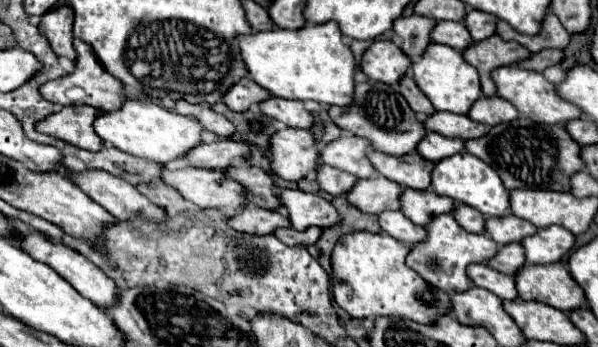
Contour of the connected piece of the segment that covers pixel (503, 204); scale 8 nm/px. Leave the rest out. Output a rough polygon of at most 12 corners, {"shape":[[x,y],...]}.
{"shape":[[461,152],[433,170],[437,194],[507,216],[509,190],[499,174]]}

